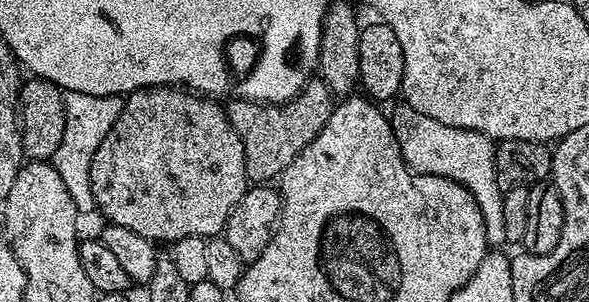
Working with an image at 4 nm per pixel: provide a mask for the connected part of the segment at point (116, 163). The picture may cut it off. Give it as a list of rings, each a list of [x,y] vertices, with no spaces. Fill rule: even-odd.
[[[166,85],[163,87],[144,87],[138,91],[133,91],[131,94],[124,96],[125,104],[119,113],[119,118],[115,121],[115,125],[111,125],[111,133],[107,133],[107,137],[103,137],[103,145],[99,145],[98,151],[95,153],[95,161],[91,161],[91,193],[97,202],[97,211],[100,214],[106,215],[106,220],[115,225],[123,225],[123,229],[131,229],[131,233],[139,233],[139,237],[147,237],[154,244],[161,245],[165,242],[166,245],[178,243],[183,237],[195,237],[200,235],[202,237],[217,237],[224,232],[225,222],[231,217],[231,213],[235,209],[235,205],[239,205],[239,201],[244,197],[247,190],[247,180],[245,177],[245,150],[243,149],[243,141],[239,141],[239,133],[235,133],[235,129],[229,123],[229,118],[225,115],[224,106],[216,98],[198,95],[188,89],[182,89],[177,85]]]

